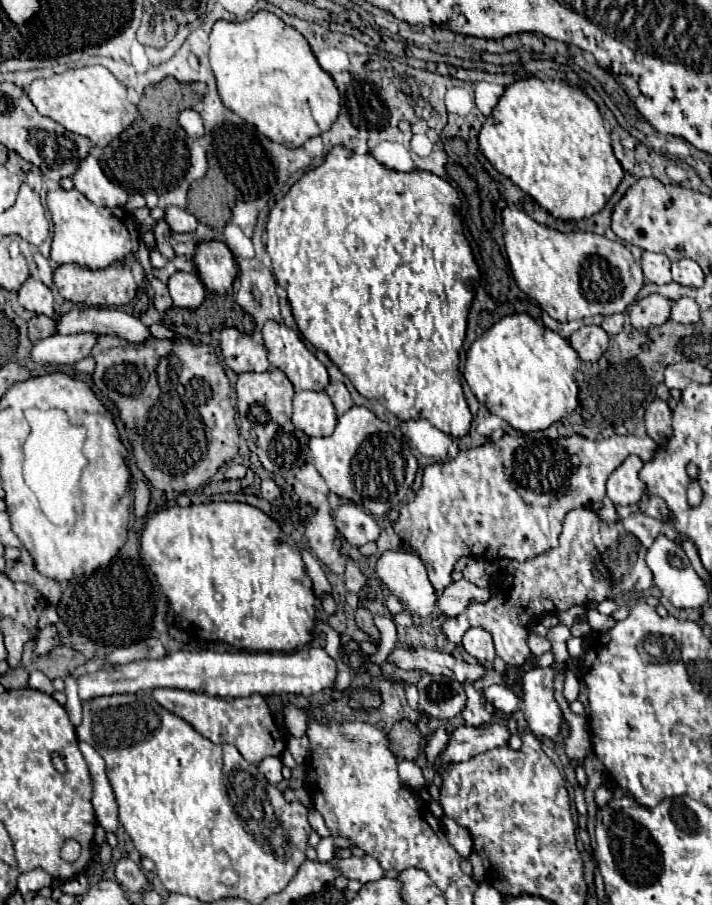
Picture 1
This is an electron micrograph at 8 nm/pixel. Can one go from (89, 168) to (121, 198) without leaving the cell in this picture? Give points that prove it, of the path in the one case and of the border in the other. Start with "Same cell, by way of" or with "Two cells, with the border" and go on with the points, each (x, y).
Same cell, by way of (117, 193)

